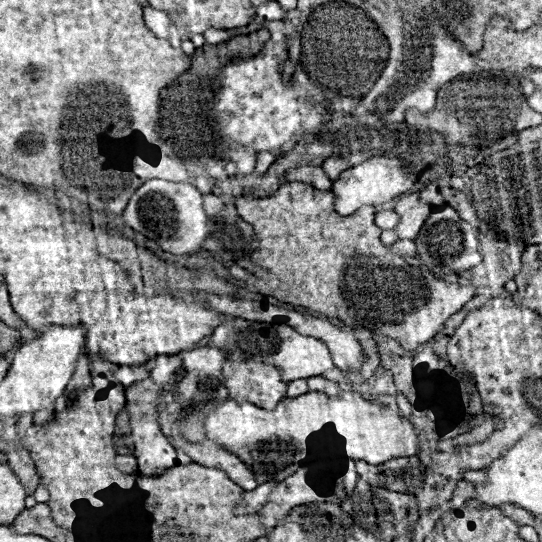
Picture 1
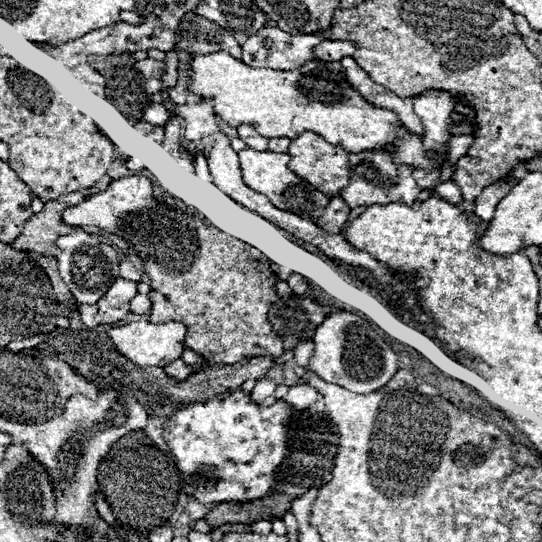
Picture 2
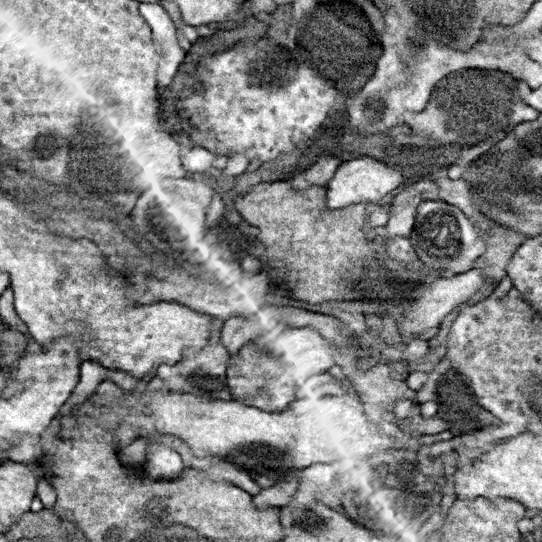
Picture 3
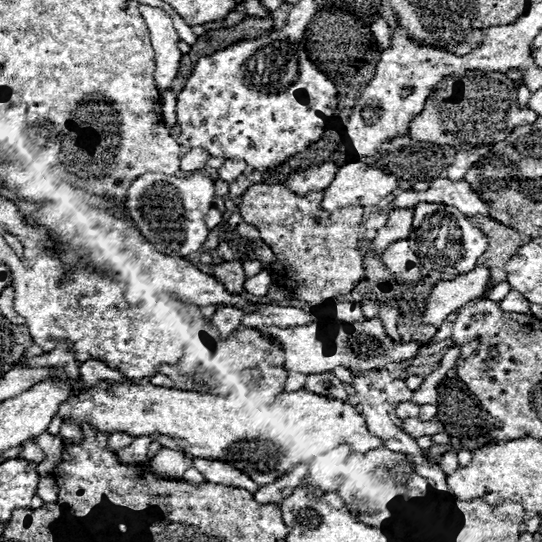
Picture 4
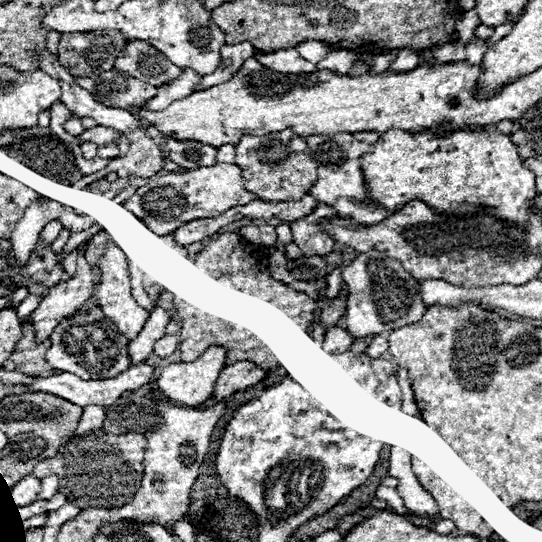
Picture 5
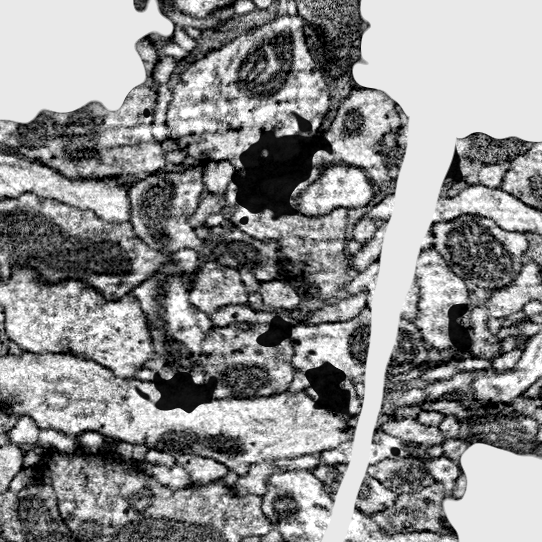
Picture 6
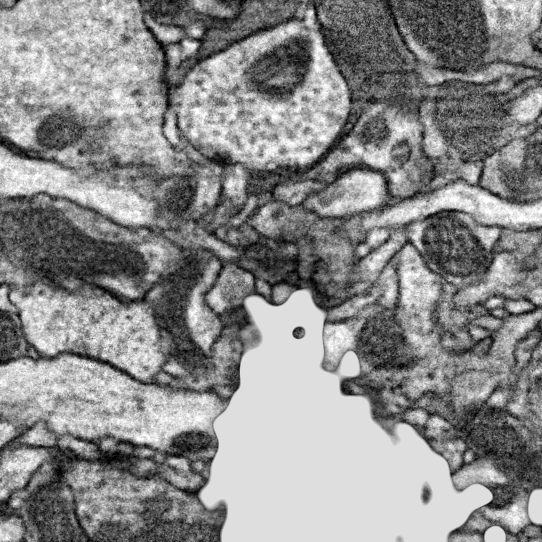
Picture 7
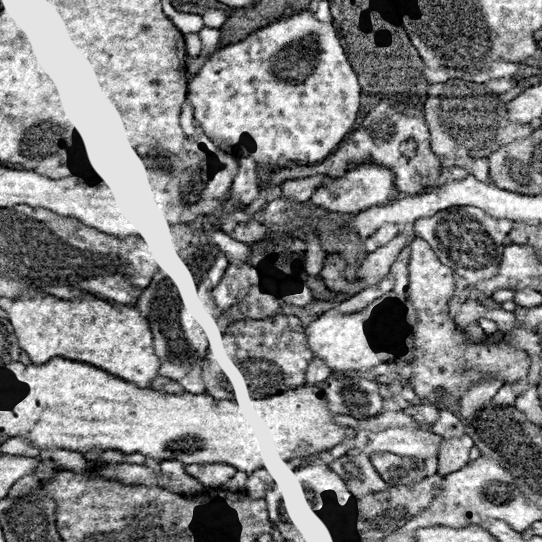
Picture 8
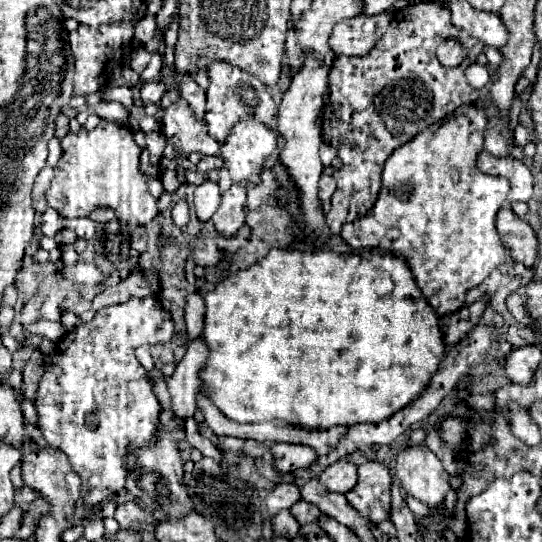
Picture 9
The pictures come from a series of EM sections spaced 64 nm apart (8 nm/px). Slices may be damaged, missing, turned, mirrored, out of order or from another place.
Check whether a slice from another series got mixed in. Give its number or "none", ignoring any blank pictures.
9

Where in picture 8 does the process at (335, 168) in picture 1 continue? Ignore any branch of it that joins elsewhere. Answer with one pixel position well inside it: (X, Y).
(301, 191)

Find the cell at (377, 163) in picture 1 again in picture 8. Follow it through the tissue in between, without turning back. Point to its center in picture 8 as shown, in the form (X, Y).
(366, 186)

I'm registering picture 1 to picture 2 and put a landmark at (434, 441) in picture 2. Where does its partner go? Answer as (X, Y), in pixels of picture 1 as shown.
(71, 148)

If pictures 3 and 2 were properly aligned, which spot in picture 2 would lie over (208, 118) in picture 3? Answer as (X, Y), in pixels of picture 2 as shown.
(284, 439)

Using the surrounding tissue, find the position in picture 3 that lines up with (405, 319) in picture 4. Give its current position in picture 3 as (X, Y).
(406, 318)

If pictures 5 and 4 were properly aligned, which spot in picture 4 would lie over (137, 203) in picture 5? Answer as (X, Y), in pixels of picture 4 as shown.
(392, 350)

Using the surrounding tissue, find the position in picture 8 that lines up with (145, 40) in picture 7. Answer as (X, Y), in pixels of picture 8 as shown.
(165, 29)

